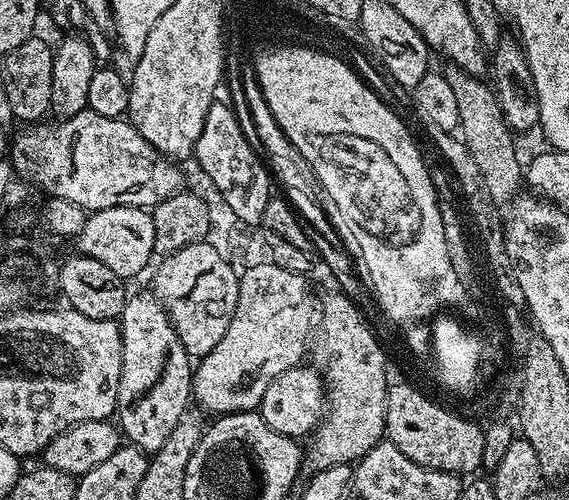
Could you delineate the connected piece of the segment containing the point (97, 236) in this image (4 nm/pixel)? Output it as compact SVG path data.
M112 207L111 209L103 209L102 211L94 211L85 220L81 231L75 237L75 243L77 243L76 250L82 255L91 257L95 261L103 261L103 265L107 265L107 269L111 269L111 273L118 275L123 281L129 281L132 275L137 275L145 266L149 263L149 258L154 258L155 252L153 246L155 245L155 227L153 225L152 214L144 207Z

